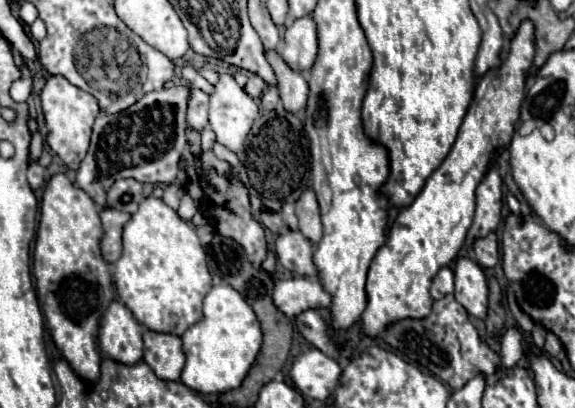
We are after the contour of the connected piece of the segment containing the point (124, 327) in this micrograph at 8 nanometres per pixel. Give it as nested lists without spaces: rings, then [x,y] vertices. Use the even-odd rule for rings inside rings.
[[[112,301],[100,321],[100,349],[108,359],[124,365],[142,361],[144,327],[118,301]]]

